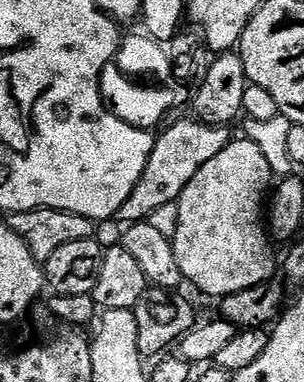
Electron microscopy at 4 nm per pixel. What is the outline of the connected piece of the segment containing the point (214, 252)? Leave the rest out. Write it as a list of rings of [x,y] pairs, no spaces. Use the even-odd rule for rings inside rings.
[[[246,138],[230,139],[229,145],[219,150],[219,154],[215,154],[215,158],[211,158],[211,162],[207,162],[195,178],[191,178],[177,201],[179,230],[175,230],[171,238],[175,262],[179,262],[181,275],[188,283],[190,280],[199,291],[220,298],[235,294],[235,290],[247,290],[247,286],[264,284],[272,277],[269,275],[273,272],[273,252],[269,249],[271,240],[263,223],[263,205],[274,180],[275,175],[259,146]]]

